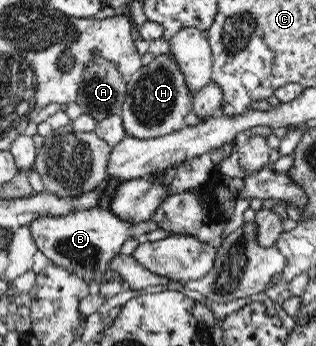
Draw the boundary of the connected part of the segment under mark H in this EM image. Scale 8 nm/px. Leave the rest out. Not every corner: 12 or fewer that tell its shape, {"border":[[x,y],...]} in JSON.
{"border":[[171,53],[126,78],[126,136],[187,124],[195,92]]}

